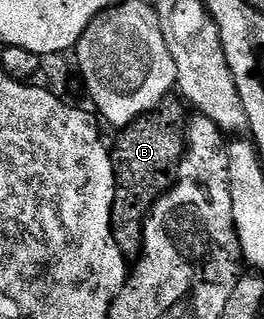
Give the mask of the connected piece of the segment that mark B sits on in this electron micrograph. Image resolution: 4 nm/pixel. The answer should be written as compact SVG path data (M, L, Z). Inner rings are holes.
M167 98L117 133L117 147L110 153L116 178L112 230L120 250L128 258L141 253L146 218L154 209L154 203L176 183L186 154L187 131L187 105L181 99Z

